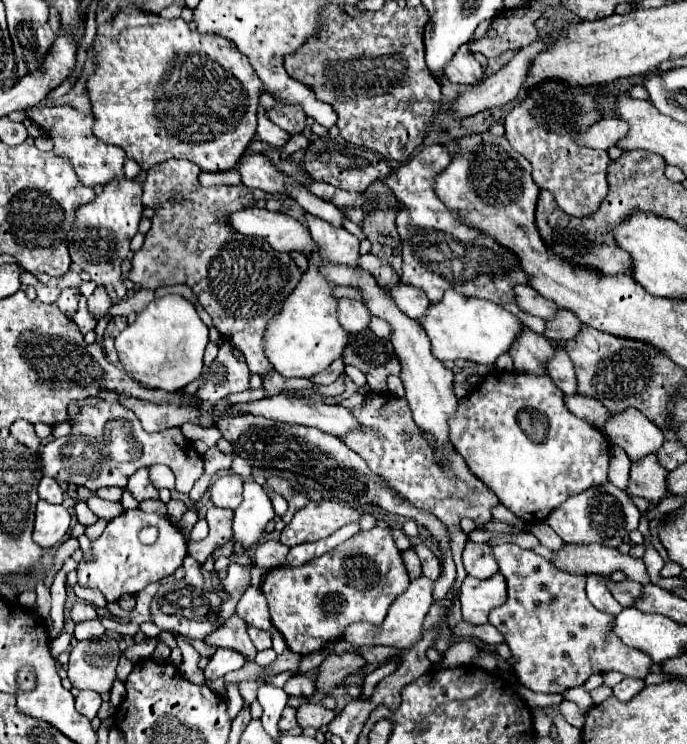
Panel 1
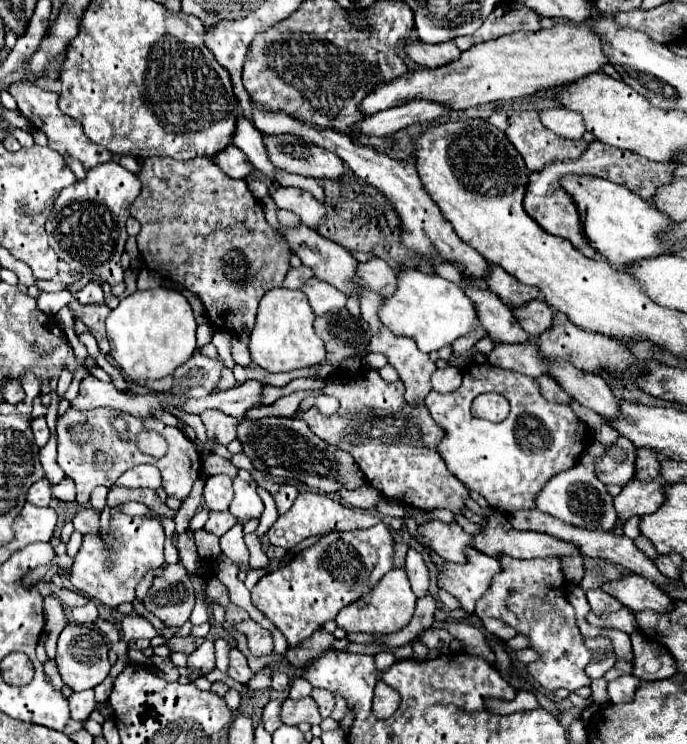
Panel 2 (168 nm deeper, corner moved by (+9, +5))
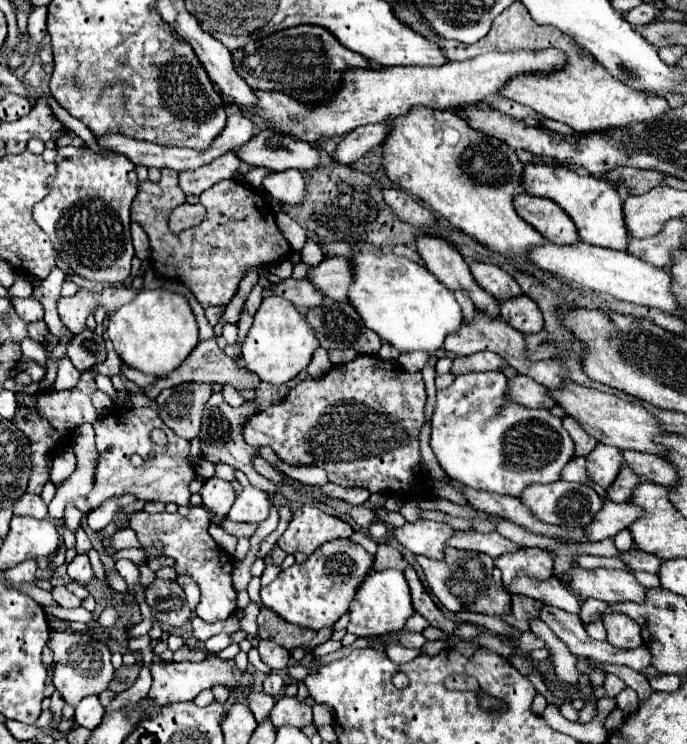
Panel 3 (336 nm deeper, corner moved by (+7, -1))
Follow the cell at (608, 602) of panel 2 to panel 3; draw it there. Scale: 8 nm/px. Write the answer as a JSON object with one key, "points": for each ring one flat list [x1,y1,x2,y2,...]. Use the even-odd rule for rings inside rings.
{"points":[[609,615,605,617,605,629,607,629,607,641,623,651,629,651,633,647,641,647,643,639,641,639,641,629,637,627,637,623,633,623,629,617,625,615]]}

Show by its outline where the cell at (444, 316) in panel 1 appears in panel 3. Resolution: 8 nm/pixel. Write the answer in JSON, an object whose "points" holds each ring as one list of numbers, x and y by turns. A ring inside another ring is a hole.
{"points":[[355,243,349,261,355,267,353,287,349,287,349,303,355,307,355,311,361,315,363,323,369,329,373,329,383,341,395,345,401,353,427,351,433,355,441,349,445,337,459,329,463,319,459,303,455,301,453,293,447,291,447,287,437,281,437,277,431,275,423,265,409,261,407,257,399,257,391,251,383,251,381,247,371,247,371,243]]}

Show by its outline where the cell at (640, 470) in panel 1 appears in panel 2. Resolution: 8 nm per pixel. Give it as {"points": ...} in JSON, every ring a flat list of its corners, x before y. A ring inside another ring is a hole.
{"points":[[619,437,613,445,607,447,605,455,597,461,597,477,605,485,627,485,635,479,635,459,637,447,627,439]]}

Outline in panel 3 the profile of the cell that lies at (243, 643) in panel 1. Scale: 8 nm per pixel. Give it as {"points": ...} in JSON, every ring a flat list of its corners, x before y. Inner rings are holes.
{"points":[[251,691,249,693,249,697,247,697,247,703,249,703,249,709,253,711,253,715,255,715,255,719,259,721,259,723,263,723,263,721,267,721,269,717,265,717,265,693,263,691]]}

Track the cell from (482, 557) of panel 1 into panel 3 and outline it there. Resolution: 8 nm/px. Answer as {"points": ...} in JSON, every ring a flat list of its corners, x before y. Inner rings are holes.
{"points":[[423,519,417,523,405,523,403,527,393,527,391,531,405,549,429,559,443,559,447,539,453,535,453,529,449,525]]}

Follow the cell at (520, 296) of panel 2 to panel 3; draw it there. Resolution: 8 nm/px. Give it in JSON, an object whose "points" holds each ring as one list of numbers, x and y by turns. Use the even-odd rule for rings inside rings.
{"points":[[471,261,469,267,471,267,473,279,495,299,503,301,503,299,523,295,519,283,509,273,505,273,501,267,495,267,489,263,477,263,477,261]]}

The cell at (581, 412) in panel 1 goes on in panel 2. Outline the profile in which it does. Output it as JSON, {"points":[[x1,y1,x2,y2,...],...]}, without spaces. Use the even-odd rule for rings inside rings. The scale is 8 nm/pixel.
{"points":[[543,375,537,379,539,385,541,385,541,393,547,401,553,401,553,403,571,403,571,397,561,389,561,385,551,377,551,375]]}

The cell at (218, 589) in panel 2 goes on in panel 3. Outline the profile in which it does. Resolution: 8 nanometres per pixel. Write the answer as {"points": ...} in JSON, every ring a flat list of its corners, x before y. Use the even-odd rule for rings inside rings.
{"points":[[191,507,187,515,167,513,167,511,149,515,145,511,139,511,131,517,129,527,137,533,137,539,149,557,157,557,157,555,173,557,175,559,173,569,177,571,177,575,189,575,197,583,201,591,201,601,195,609,195,615,207,623,215,623,227,619,237,609,235,589,231,583,235,559,231,559,231,555,211,539,211,535,207,533,209,523,211,523,211,513,207,509],[155,543,161,543,163,551,157,551]]}

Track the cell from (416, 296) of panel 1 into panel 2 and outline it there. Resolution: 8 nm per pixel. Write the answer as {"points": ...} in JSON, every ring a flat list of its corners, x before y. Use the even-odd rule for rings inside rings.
{"points":[[375,257,367,263,361,263,357,269,357,275,365,285,373,287,373,291,381,293,383,297,391,297,391,293,395,293,395,289,397,289,395,271,379,257]]}

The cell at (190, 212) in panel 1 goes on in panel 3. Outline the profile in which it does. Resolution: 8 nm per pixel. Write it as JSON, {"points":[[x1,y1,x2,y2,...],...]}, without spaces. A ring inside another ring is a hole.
{"points":[[163,169,159,183,139,183,139,191,131,207,131,219,143,227,151,241,151,261,155,271,165,277,175,277,179,283,187,285,204,309,211,305,227,305,237,293,247,267,271,265,285,259,291,251,265,197,239,181,225,179,203,191,201,203,207,209,203,223,181,233,173,233,167,221,171,211,181,203,185,203,185,195,177,183,177,171]]}

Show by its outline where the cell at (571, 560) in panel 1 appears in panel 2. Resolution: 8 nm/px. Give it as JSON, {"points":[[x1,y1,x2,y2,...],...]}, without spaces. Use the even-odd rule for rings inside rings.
{"points":[[493,511,491,513,491,519,487,521,487,529,479,535,473,537,473,547,487,553,487,555,493,555,493,557,499,557,499,555,509,555,509,557,515,557,515,559,543,559,543,557,557,557,557,559,563,559,563,557,573,557,573,555,581,555,579,547,569,543,569,541,563,541,563,539,557,539,557,537,551,537,547,533,537,533,537,531,517,531,517,529,511,529,509,523,503,519,503,515,495,515]]}

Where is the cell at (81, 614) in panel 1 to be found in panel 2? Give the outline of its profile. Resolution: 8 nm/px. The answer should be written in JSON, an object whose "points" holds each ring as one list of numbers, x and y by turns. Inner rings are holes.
{"points":[[59,589,59,591,57,591,57,597,59,597,59,601,61,601,63,605,67,605,67,607,79,607,79,605,85,605,85,603,87,603,87,599,85,599,83,595,73,593,73,591,69,591,69,589]]}

